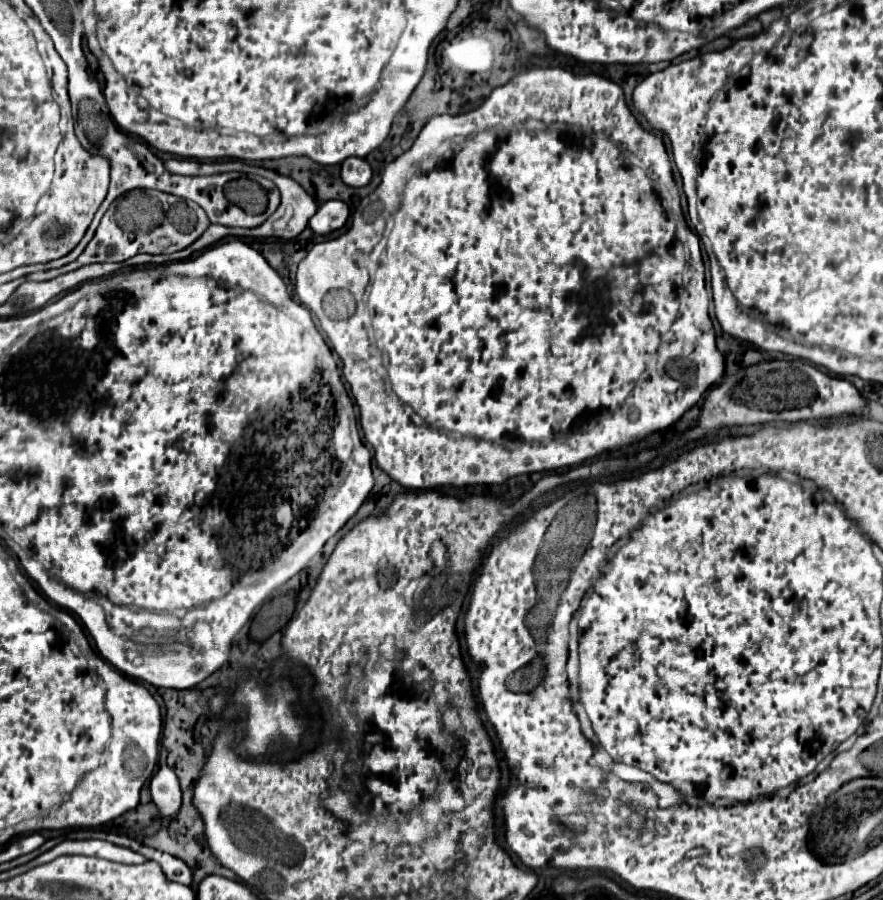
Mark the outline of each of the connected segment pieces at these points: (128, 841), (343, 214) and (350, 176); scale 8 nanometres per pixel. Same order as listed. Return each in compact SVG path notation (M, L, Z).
M99 832L99 838L103 838L103 840L109 840L109 842L117 844L117 846L131 848L131 850L135 850L135 852L143 854L147 860L153 860L153 862L157 862L157 864L161 866L163 874L165 874L169 880L173 880L173 882L179 882L179 884L191 884L191 878L193 878L193 876L191 876L191 870L187 868L187 864L185 864L183 860L179 860L179 858L175 858L175 856L171 856L171 854L165 854L165 852L161 852L161 850L149 848L149 846L145 846L145 844L141 844L141 842L133 840L133 838L127 838L127 836Z
M329 200L317 208L317 212L309 220L309 228L315 234L329 234L333 230L343 228L349 218L349 206L341 200Z
M347 158L341 164L341 180L353 188L367 186L371 180L371 166L361 158Z

